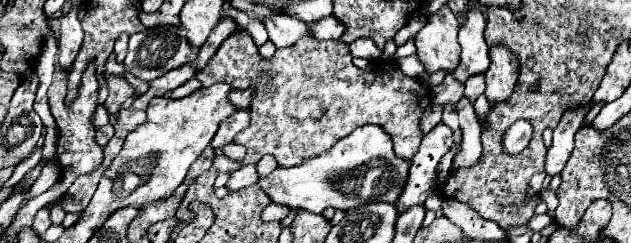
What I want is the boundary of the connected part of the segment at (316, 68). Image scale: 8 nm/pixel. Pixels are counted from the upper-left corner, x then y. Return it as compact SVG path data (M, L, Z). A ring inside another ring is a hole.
M235 31L221 43L221 47L215 51L215 55L209 59L209 63L204 69L197 71L194 75L203 87L209 87L211 83L225 81L233 89L245 89L249 85L255 85L255 95L251 99L251 125L249 129L241 131L235 137L235 143L247 147L247 155L241 163L235 163L227 159L225 155L217 155L213 165L217 167L219 173L232 173L239 169L237 165L247 165L247 163L257 163L263 155L273 155L279 163L279 167L293 167L301 165L305 159L311 159L313 155L321 155L323 151L329 151L339 139L347 137L353 129L373 123L383 127L391 139L395 153L403 159L411 159L419 151L419 143L423 139L423 131L419 127L421 115L431 103L431 91L421 83L421 79L407 77L399 69L395 69L393 61L371 61L365 69L357 69L351 63L349 55L349 45L339 43L339 41L317 41L313 37L299 39L291 47L277 49L271 59L261 59L255 41L247 31Z

